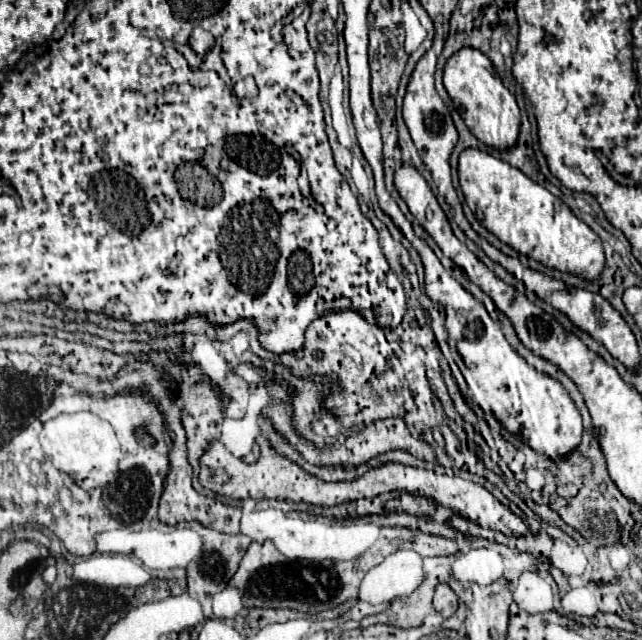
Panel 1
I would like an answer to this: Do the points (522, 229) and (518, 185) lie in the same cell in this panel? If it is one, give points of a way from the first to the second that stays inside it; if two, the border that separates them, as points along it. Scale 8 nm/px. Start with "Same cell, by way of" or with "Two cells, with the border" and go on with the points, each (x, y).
Same cell, by way of (536, 207)

